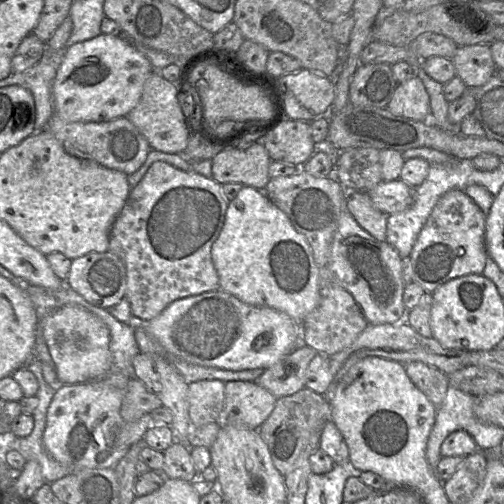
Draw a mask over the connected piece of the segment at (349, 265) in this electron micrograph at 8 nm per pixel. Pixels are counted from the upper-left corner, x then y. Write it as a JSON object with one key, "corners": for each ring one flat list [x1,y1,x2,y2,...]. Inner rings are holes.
{"corners":[[347,191,345,192,345,207,339,215,337,228,333,236,330,249,329,268,339,283,351,294,355,302,359,305,369,325,405,322,407,310,402,301,405,288,402,277,402,258,399,256,396,249,387,241,375,239,371,234,359,226,346,209]]}

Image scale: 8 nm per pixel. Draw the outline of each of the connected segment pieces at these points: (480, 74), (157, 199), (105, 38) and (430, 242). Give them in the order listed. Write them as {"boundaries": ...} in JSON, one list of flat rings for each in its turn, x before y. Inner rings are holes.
{"boundaries":[[[489,44,459,46,451,60,467,87,483,86,498,70]],[[164,161,154,162,139,183,130,190,121,212,115,219,109,238,109,251,117,255,126,268,126,298,128,299,135,322,147,322,158,316,172,302,220,289,219,277,212,261,211,249,223,227,229,201,222,194,222,185,212,178,206,178,195,171,183,171]],[[103,34,68,48,53,83,53,113,66,122,103,122,127,116,142,95,144,83,154,71,148,58,118,36]],[[453,189,446,192,440,197,435,204,432,212,430,213,426,223,422,227,417,240,409,255,413,267,413,282,418,283,426,293,433,293,440,285,457,277,469,275,469,274,482,274,485,268,486,259,488,257,486,250,486,233,485,233,486,215,476,205,476,203,466,194,464,190]]]}

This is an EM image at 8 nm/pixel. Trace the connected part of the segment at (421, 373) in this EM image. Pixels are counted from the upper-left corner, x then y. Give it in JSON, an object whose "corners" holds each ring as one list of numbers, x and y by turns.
{"corners":[[420,361,405,364,405,372,413,384,439,407,449,387,448,377,438,369]]}

